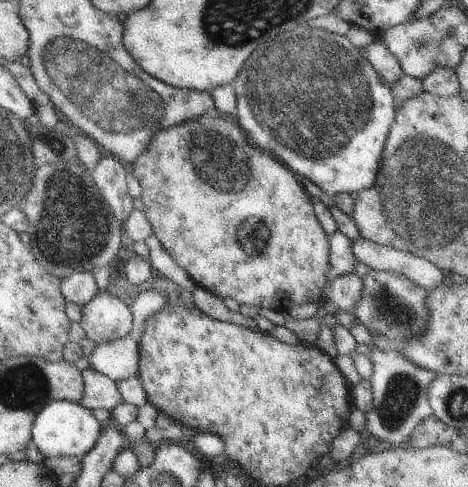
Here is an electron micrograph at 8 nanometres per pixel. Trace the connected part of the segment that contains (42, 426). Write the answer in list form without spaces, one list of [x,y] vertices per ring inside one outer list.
[[[56,401],[46,405],[38,416],[35,416],[32,427],[32,444],[44,459],[52,457],[84,458],[94,448],[103,433],[100,422],[91,411],[80,403],[70,401]]]

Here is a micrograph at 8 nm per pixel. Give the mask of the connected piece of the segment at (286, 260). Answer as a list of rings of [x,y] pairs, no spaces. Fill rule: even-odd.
[[[212,109],[209,113],[203,114],[202,117],[186,119],[164,130],[160,129],[160,132],[156,132],[152,136],[146,150],[138,155],[133,164],[133,175],[138,178],[142,186],[143,211],[148,222],[152,225],[153,234],[160,239],[161,245],[170,255],[170,258],[193,278],[196,285],[203,286],[212,294],[217,294],[223,299],[226,296],[230,296],[230,298],[237,300],[240,305],[256,304],[256,306],[276,309],[284,314],[295,306],[300,306],[307,302],[320,302],[322,296],[326,295],[325,286],[329,269],[330,243],[329,236],[315,215],[313,209],[315,199],[304,191],[300,177],[297,177],[290,167],[286,166],[280,159],[277,159],[270,151],[257,147],[246,139],[245,130],[235,118],[228,118],[228,116],[224,116],[224,114]]]

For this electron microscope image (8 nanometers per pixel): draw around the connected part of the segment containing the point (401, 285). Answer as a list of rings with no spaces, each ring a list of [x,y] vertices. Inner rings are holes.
[[[372,269],[368,274],[363,276],[363,289],[361,299],[356,304],[355,309],[351,310],[360,324],[364,324],[369,332],[378,332],[384,334],[391,345],[396,344],[399,349],[402,343],[406,343],[410,339],[418,339],[429,327],[430,315],[427,312],[427,294],[429,292],[421,286],[414,284],[412,280],[406,278],[403,274],[396,271],[379,271]]]

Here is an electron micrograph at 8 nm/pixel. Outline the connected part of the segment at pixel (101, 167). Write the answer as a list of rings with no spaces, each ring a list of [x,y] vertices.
[[[118,158],[99,159],[92,171],[96,186],[100,189],[105,201],[114,211],[115,217],[123,223],[133,211],[132,196],[126,186],[126,170]]]

